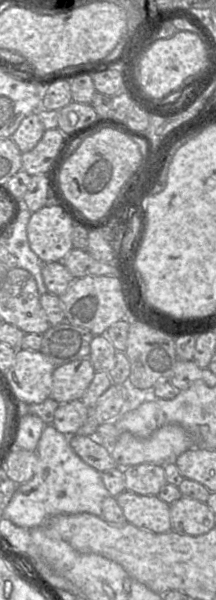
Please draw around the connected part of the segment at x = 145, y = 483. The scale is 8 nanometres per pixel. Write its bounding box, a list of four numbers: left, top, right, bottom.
[123,463,167,496]

